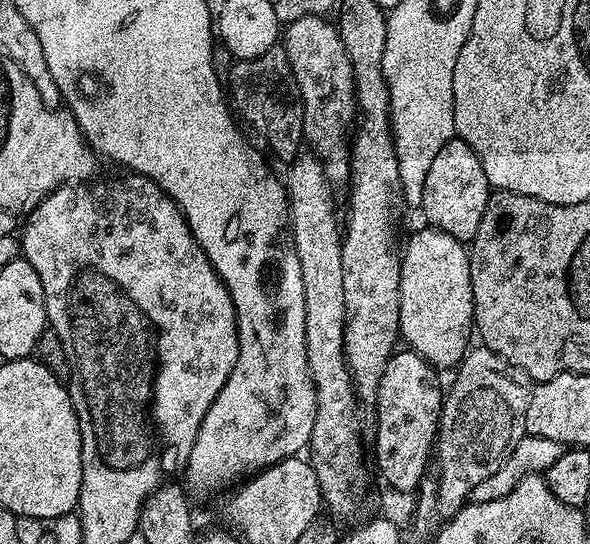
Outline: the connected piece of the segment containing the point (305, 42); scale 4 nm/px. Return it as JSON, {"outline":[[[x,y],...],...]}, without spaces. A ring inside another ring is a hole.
{"outline":[[[304,16],[285,27],[284,49],[288,64],[296,76],[296,84],[300,88],[305,141],[322,161],[326,179],[331,184],[345,183],[350,176],[351,143],[348,135],[359,117],[359,112],[352,64],[337,25],[326,16]]]}

